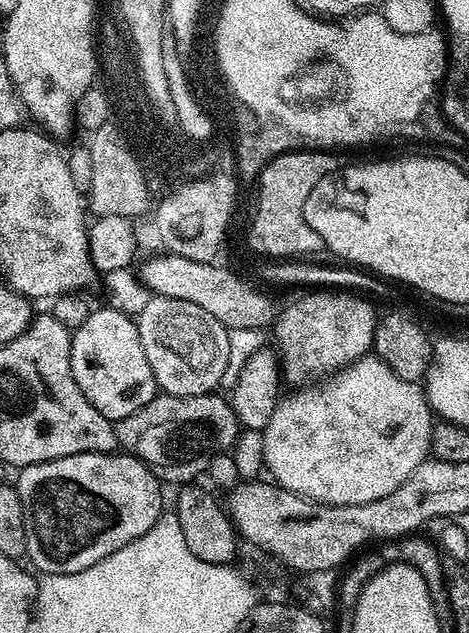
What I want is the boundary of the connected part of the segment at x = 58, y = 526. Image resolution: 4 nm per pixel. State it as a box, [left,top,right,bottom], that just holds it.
[17,453,165,574]

